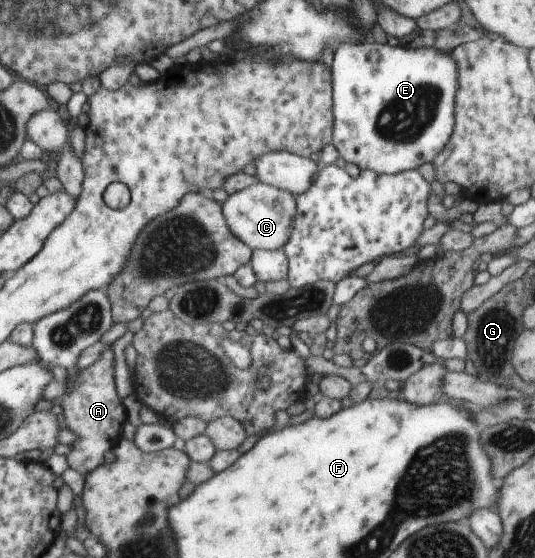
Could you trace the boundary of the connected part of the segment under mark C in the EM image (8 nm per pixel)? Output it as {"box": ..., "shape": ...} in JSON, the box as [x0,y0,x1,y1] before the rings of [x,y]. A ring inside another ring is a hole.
{"box":[220,183,296,251],"shape":[[[265,183],[251,184],[235,194],[227,195],[220,206],[229,230],[241,242],[245,242],[245,246],[264,251],[281,249],[288,241],[289,234],[292,234],[289,224],[291,218],[296,216],[295,200],[285,189]]]}

